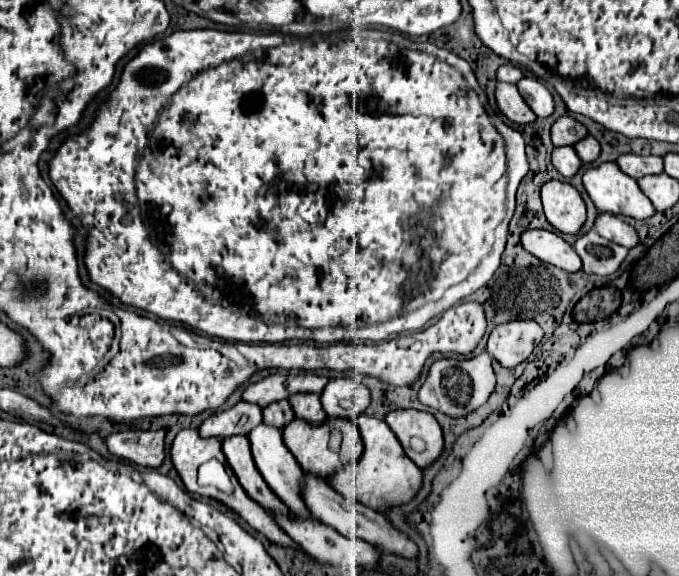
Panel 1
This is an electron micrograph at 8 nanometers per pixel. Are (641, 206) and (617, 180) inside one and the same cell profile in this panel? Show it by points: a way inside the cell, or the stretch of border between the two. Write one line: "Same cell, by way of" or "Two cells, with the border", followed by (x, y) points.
Same cell, by way of (631, 188)

